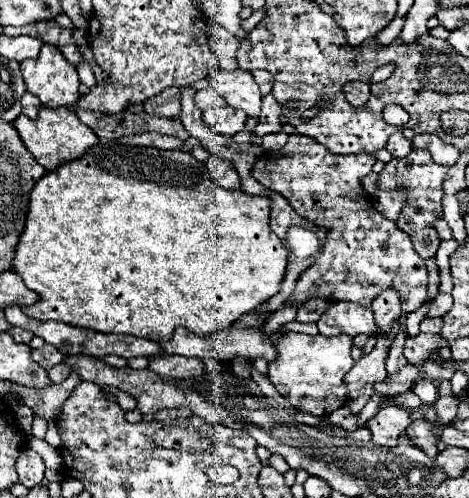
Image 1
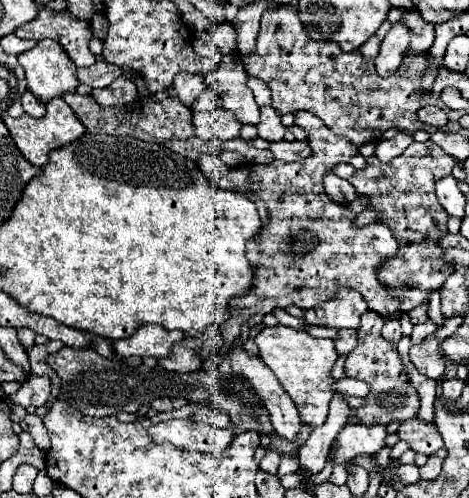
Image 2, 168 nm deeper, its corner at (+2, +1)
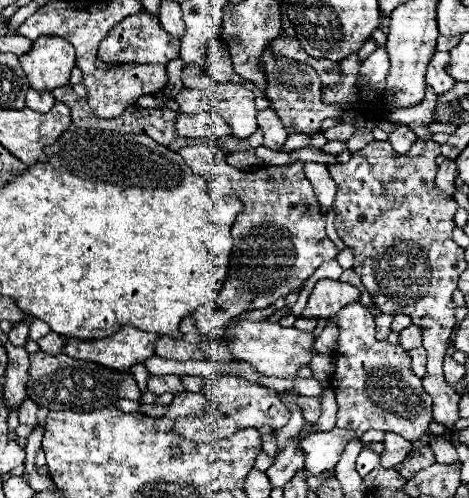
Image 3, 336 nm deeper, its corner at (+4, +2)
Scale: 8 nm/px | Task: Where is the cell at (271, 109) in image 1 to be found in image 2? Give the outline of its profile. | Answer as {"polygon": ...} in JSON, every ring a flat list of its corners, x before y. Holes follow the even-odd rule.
{"polygon":[[261,107,261,123,257,125,257,131,265,141,281,141,287,129,281,123,281,115,273,107]]}

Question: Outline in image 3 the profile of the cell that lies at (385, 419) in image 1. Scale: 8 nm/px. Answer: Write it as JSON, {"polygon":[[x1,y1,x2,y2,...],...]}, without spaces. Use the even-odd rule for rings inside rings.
{"polygon":[[333,428,329,432,311,432,301,440,303,452,305,452,305,468,307,472,319,474,323,470,333,470,339,454,355,438,353,430]]}

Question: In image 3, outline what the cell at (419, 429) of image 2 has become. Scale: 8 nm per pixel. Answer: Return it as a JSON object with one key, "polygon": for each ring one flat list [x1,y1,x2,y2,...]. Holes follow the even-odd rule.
{"polygon":[[387,432,385,434,385,454,381,454,379,466,393,468,395,464,403,462,409,452,411,452,411,442,409,440,399,438,399,434,395,434,395,432]]}

